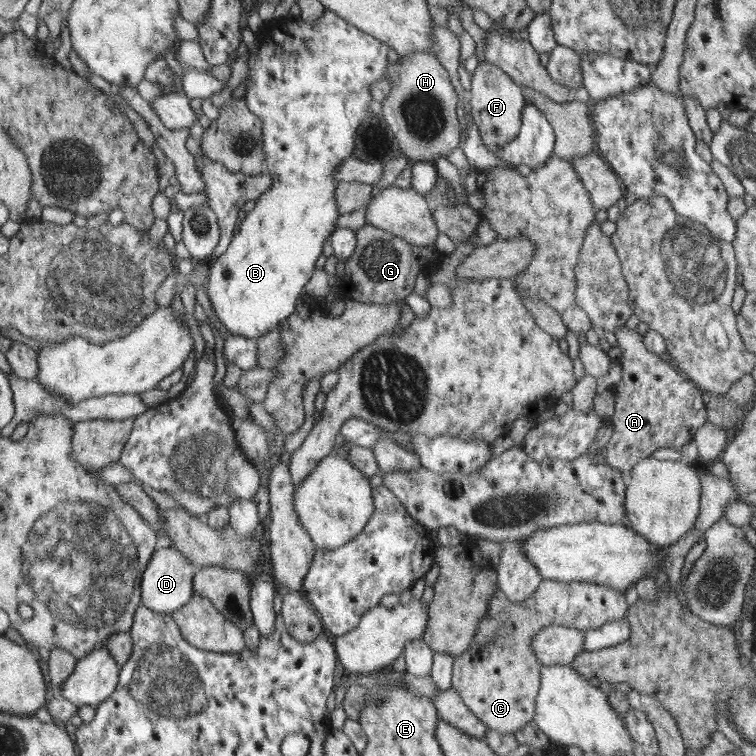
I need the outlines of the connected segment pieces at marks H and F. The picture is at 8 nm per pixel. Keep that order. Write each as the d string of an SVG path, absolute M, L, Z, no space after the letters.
M417 52L400 56L398 65L387 66L388 80L393 84L390 94L381 101L383 118L398 140L401 152L411 161L433 162L459 146L461 129L456 108L458 94L450 81L448 71L436 55L430 52Z
M482 62L473 72L471 80L471 116L479 126L483 143L490 152L495 152L508 141L512 141L520 133L521 114L528 104L520 86L505 73L501 67L492 63Z

